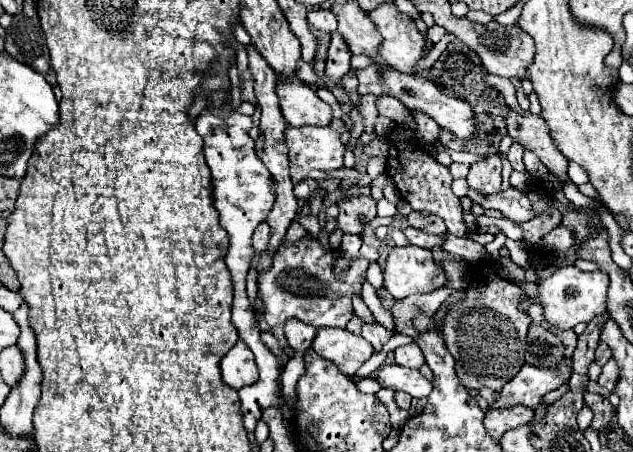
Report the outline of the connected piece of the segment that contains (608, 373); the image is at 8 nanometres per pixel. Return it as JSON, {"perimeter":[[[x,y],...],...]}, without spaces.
{"perimeter":[[[609,359],[609,361],[603,365],[603,371],[601,371],[597,383],[599,383],[601,387],[605,387],[607,391],[613,391],[613,389],[615,389],[615,383],[617,383],[617,365],[615,365],[613,359]]]}

